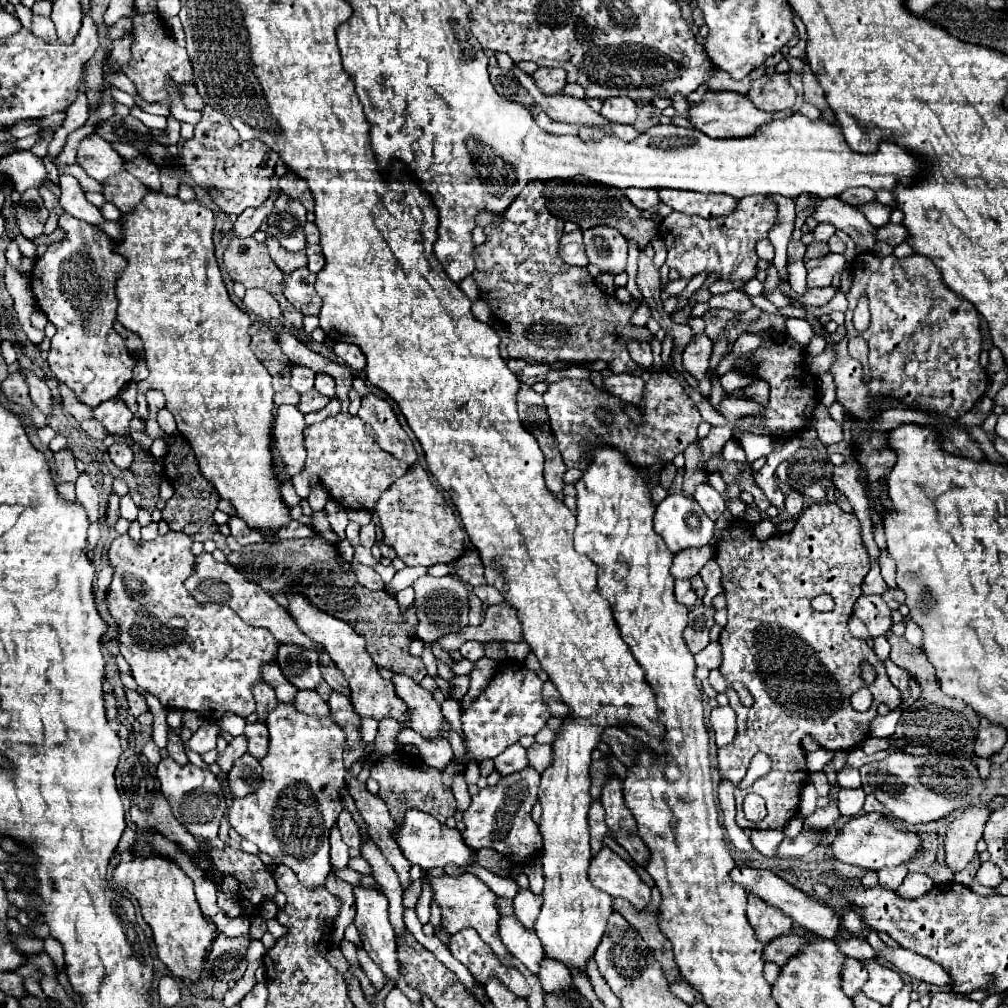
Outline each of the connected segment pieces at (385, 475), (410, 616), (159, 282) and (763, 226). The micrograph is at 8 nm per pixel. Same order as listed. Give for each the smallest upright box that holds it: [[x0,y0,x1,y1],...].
[[293,414,407,510],[227,536,427,682],[115,190,289,534],[659,196,777,282]]

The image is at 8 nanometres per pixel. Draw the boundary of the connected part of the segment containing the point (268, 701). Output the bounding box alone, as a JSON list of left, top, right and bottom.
[253,680,277,722]

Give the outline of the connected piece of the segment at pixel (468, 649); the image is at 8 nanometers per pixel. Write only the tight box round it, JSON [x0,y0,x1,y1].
[459,640,483,662]

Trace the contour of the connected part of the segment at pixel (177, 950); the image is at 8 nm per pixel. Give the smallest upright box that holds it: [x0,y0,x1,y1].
[113,856,217,984]

